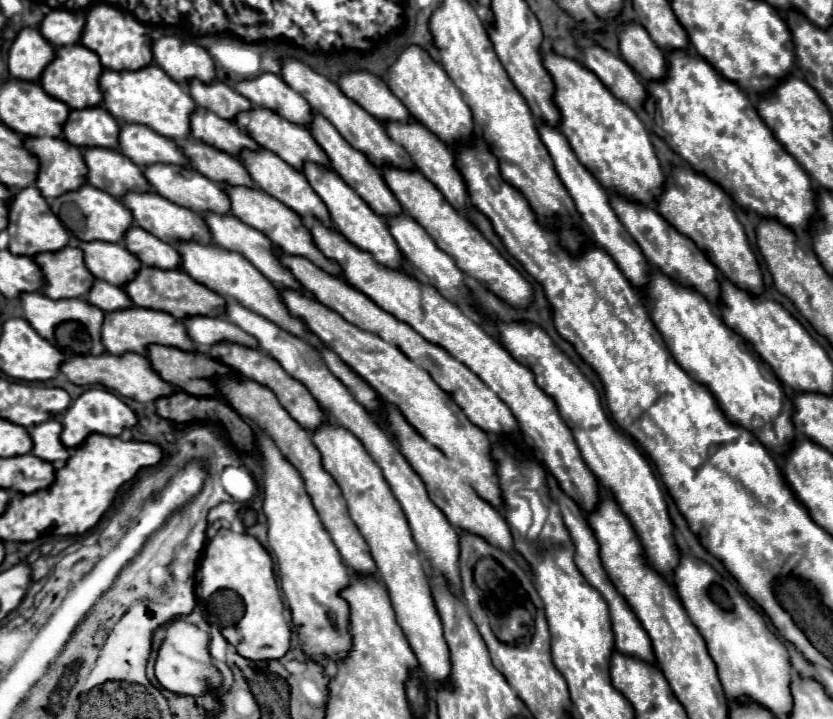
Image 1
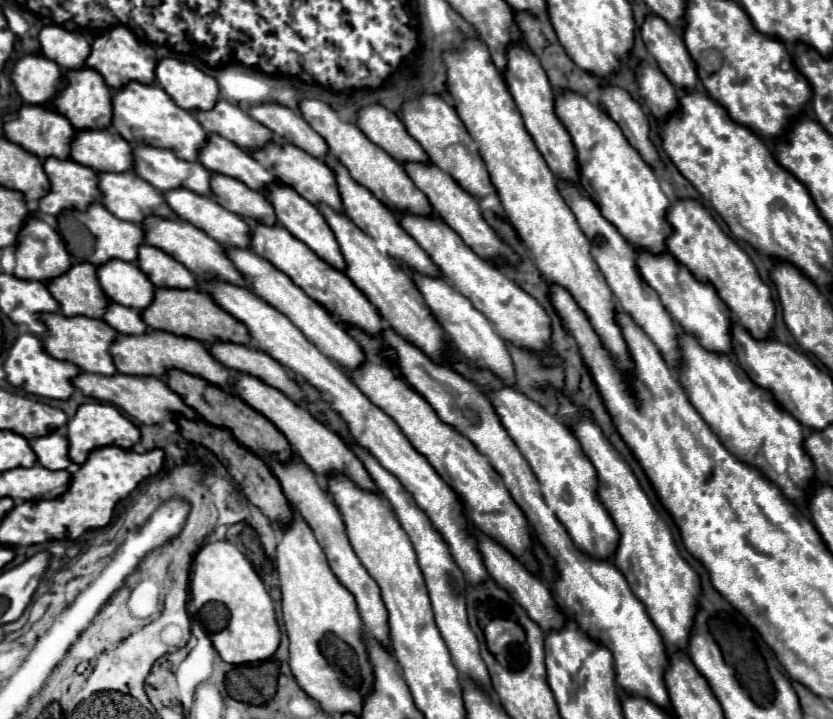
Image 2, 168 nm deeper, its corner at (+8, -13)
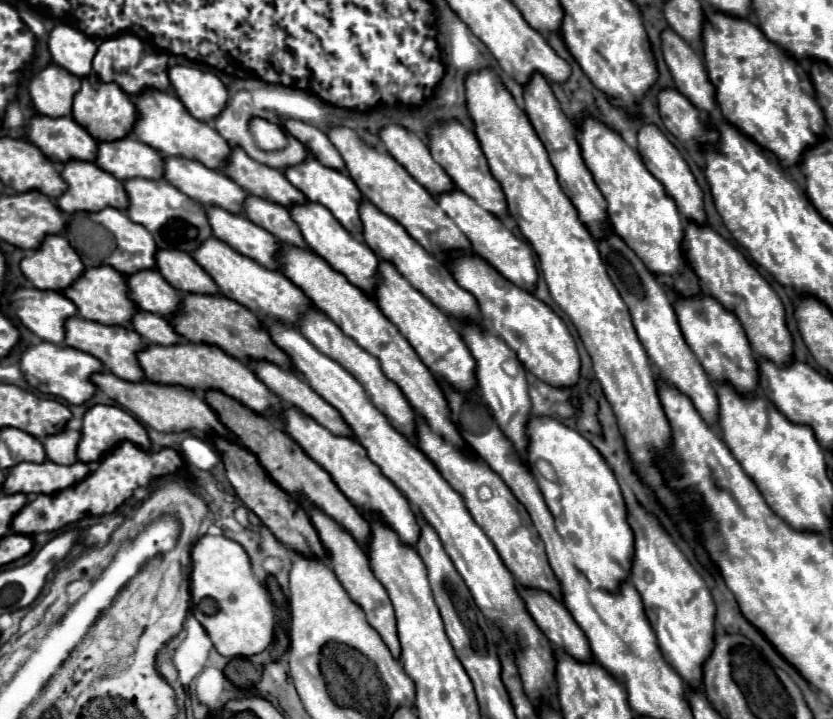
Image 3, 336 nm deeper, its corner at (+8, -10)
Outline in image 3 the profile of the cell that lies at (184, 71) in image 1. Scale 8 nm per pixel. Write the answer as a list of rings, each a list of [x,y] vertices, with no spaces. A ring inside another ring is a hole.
[[[177,64],[169,68],[169,80],[183,106],[197,120],[213,120],[229,100],[225,84],[211,72]]]

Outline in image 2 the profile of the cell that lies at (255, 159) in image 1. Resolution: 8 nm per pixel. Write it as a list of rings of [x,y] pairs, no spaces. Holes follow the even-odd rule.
[[[269,185],[267,199],[273,203],[279,223],[281,223],[291,235],[295,235],[299,241],[303,241],[317,257],[321,257],[321,259],[323,259],[327,265],[331,265],[333,269],[339,269],[339,271],[345,271],[345,269],[347,269],[345,259],[343,259],[343,253],[341,253],[341,249],[339,249],[339,243],[337,243],[337,239],[335,239],[331,227],[327,225],[325,217],[319,213],[319,209],[317,209],[315,205],[311,205],[309,201],[305,201],[295,189],[291,189],[291,187],[287,187],[287,185]]]

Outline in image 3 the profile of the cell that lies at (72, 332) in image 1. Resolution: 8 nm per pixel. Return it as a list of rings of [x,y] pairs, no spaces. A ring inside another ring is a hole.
[[[71,316],[65,322],[65,344],[95,356],[97,360],[101,360],[101,364],[109,372],[113,372],[115,376],[119,376],[123,380],[131,380],[131,382],[145,380],[141,370],[137,370],[137,366],[133,366],[133,350],[137,350],[137,346],[141,346],[141,342],[143,342],[143,338],[131,326],[107,326],[107,324],[83,320],[79,316]]]

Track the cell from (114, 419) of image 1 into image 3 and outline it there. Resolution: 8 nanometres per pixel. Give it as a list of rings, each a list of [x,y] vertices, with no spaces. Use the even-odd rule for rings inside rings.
[[[97,404],[97,406],[89,408],[85,412],[85,416],[83,416],[83,428],[81,428],[81,440],[79,440],[79,446],[77,446],[77,458],[81,462],[85,462],[85,464],[97,462],[107,450],[115,448],[123,440],[129,440],[135,446],[143,448],[143,450],[149,450],[151,448],[151,442],[149,442],[149,436],[145,432],[145,426],[139,424],[129,412],[125,412],[119,406]]]

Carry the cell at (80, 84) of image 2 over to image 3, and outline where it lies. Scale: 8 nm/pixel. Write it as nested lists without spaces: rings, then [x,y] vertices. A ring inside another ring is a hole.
[[[89,74],[81,78],[81,90],[73,98],[71,116],[77,124],[81,124],[95,140],[117,140],[129,134],[129,126],[133,126],[133,102],[115,82],[103,82],[97,74]]]

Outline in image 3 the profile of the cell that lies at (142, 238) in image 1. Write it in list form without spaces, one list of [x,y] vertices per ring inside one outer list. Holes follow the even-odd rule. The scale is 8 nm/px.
[[[157,250],[155,254],[157,270],[163,278],[181,294],[217,294],[217,284],[197,262],[191,254],[181,250]]]

